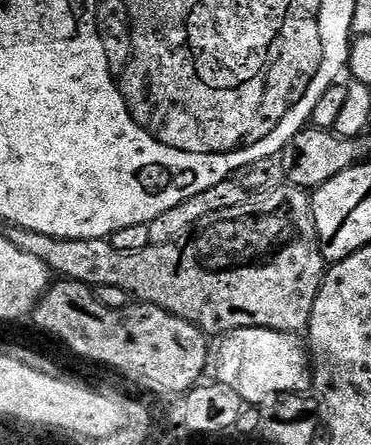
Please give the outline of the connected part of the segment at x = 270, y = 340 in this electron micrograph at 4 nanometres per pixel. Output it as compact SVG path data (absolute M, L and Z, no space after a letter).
M240 328L219 334L206 351L205 377L233 386L243 400L249 399L250 390L263 394L266 400L284 394L305 395L312 386L312 359L307 343L300 339L298 334L268 328Z

